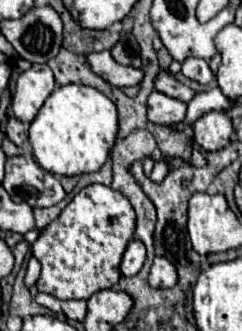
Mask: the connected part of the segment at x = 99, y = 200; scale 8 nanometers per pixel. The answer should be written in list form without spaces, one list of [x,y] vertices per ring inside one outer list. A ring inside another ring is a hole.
[[[102,184],[82,188],[32,244],[32,254],[42,264],[42,274],[36,282],[38,292],[52,294],[58,300],[88,300],[98,290],[114,288],[120,280],[118,266],[134,236],[134,226],[136,214],[124,194]]]

